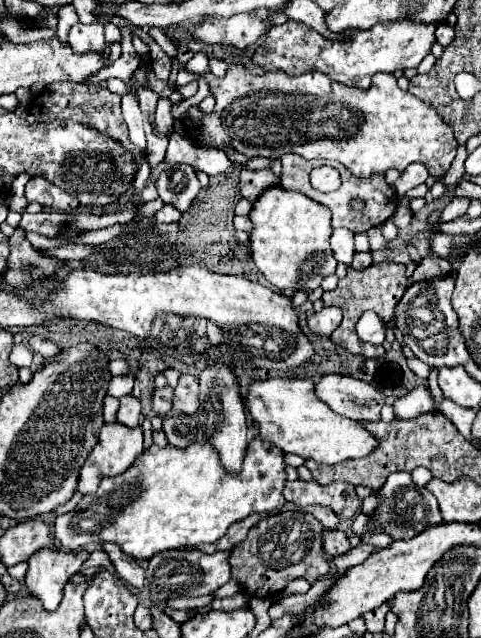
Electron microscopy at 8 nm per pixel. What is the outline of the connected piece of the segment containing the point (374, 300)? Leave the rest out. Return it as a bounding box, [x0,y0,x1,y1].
[323,261,407,357]

